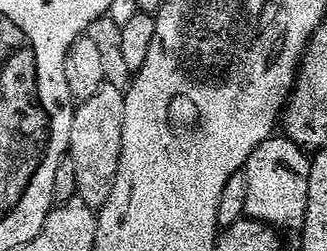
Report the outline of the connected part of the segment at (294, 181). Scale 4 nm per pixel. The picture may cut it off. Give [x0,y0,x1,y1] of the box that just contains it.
[245,138,311,230]

